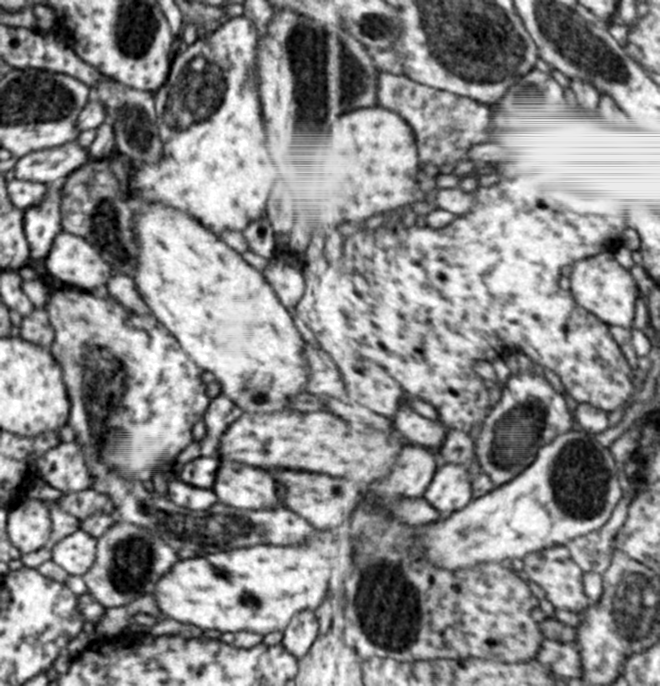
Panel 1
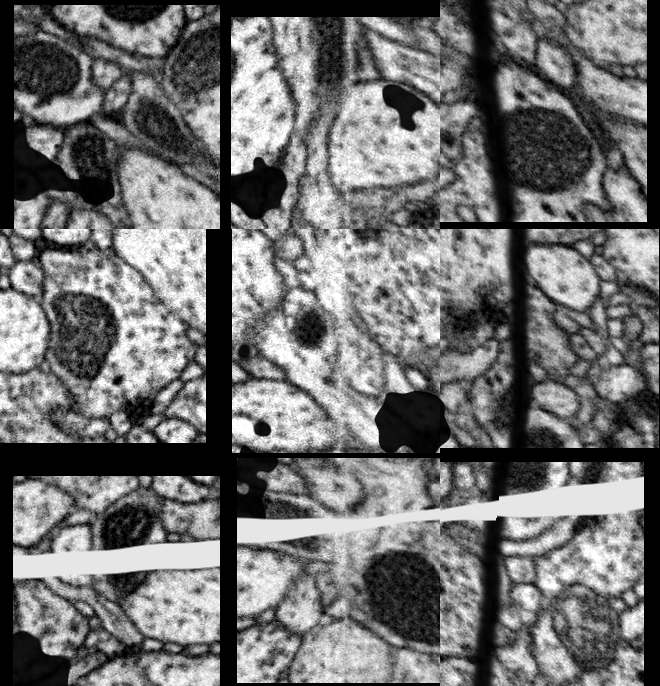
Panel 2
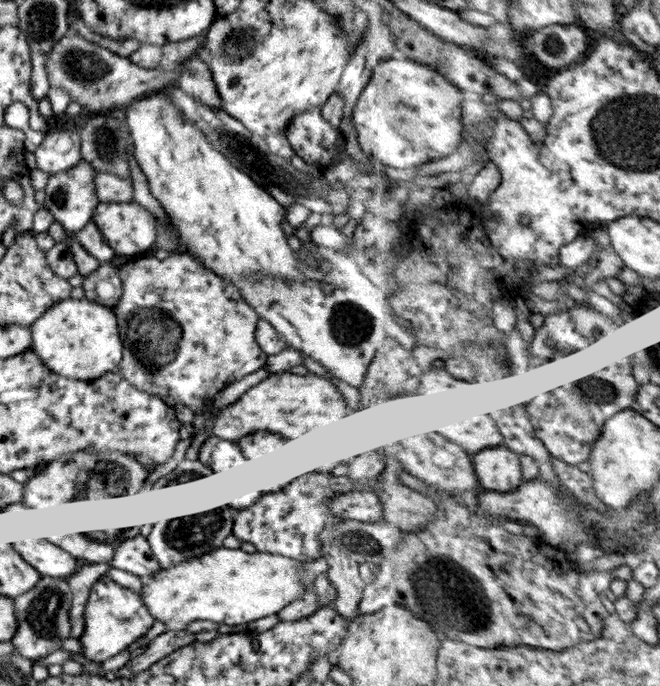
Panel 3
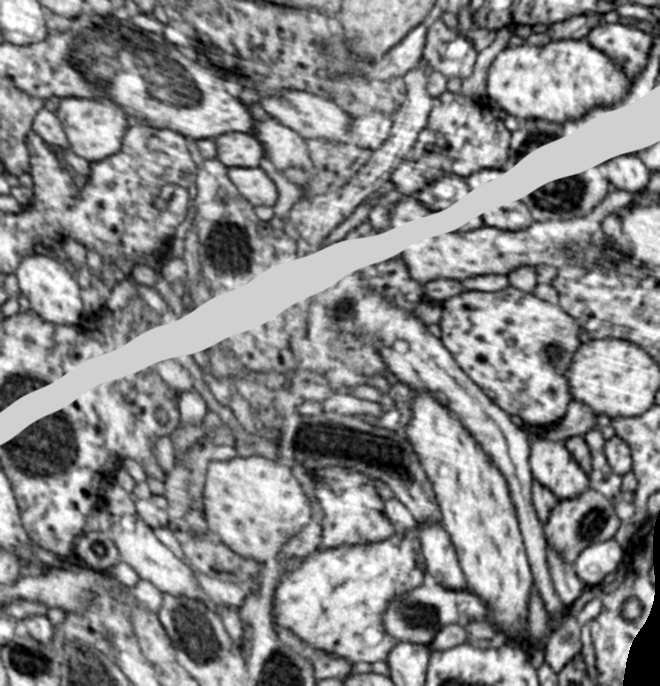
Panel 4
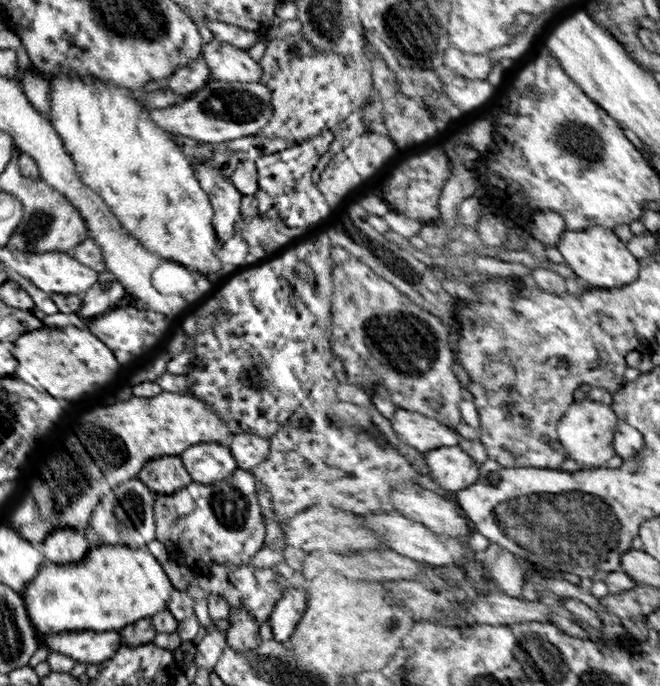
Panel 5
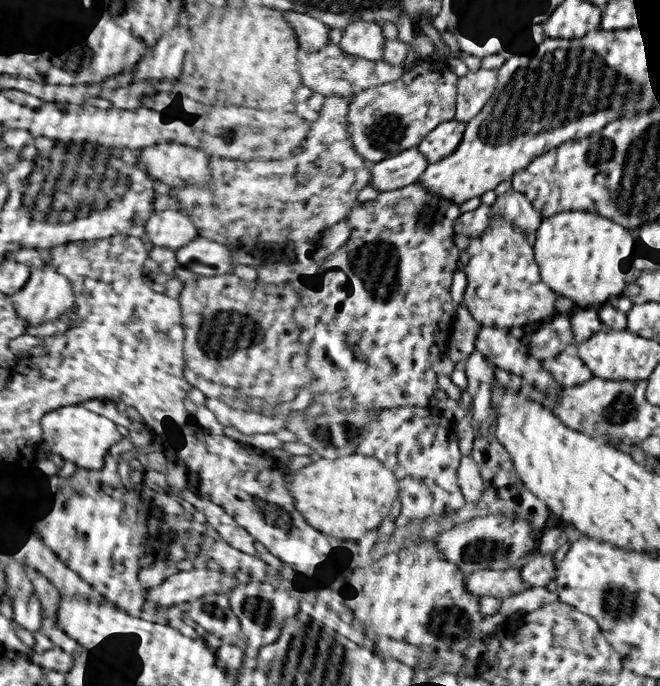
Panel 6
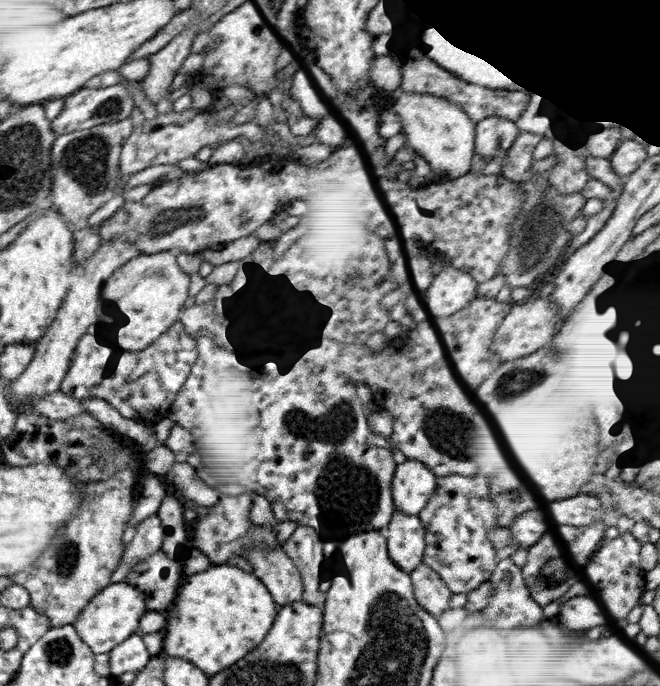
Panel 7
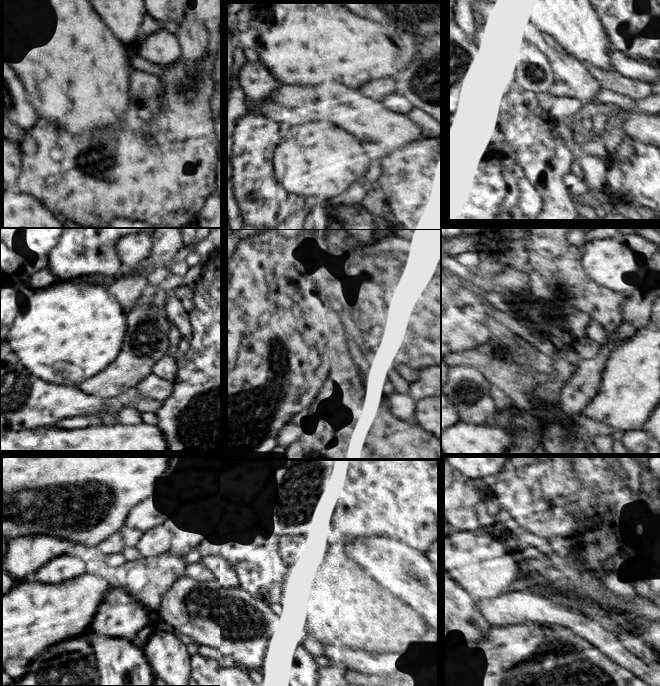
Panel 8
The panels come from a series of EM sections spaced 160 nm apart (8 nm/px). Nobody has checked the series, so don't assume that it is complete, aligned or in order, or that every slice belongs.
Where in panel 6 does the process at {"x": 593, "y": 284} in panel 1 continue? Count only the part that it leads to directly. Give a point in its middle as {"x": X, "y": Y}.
{"x": 74, "y": 432}

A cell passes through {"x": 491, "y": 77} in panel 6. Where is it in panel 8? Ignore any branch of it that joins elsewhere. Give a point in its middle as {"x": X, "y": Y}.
{"x": 149, "y": 513}

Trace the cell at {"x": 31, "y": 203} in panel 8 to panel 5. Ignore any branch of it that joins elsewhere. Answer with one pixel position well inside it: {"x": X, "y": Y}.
{"x": 56, "y": 274}

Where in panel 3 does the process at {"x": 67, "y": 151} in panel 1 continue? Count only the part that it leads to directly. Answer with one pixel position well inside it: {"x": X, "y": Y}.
{"x": 60, "y": 150}

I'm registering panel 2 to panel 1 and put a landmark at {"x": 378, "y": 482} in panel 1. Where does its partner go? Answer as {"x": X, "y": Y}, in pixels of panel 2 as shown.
{"x": 375, "y": 466}

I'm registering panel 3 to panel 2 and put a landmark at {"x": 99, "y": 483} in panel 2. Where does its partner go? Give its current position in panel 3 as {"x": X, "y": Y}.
{"x": 148, "y": 463}

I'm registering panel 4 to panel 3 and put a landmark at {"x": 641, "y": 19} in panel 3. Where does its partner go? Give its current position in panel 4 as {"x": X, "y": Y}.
{"x": 5, "y": 549}

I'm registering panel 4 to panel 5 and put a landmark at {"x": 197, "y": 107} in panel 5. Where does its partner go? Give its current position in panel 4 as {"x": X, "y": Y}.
{"x": 437, "y": 618}

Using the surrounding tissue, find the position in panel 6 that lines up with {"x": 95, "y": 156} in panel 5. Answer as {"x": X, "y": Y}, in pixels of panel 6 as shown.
{"x": 595, "y": 462}

